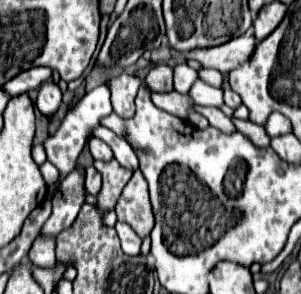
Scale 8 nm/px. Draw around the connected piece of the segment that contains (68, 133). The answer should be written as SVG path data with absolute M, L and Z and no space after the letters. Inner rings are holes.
M100 85L96 89L92 89L90 93L86 93L80 103L76 105L74 111L66 113L64 121L60 123L58 131L54 135L50 135L46 141L44 141L44 151L48 155L48 161L54 163L58 169L60 169L60 181L76 167L76 159L82 151L82 147L86 145L86 141L90 139L90 131L100 123L102 117L106 117L113 112L113 107L110 100L110 91L106 85Z

